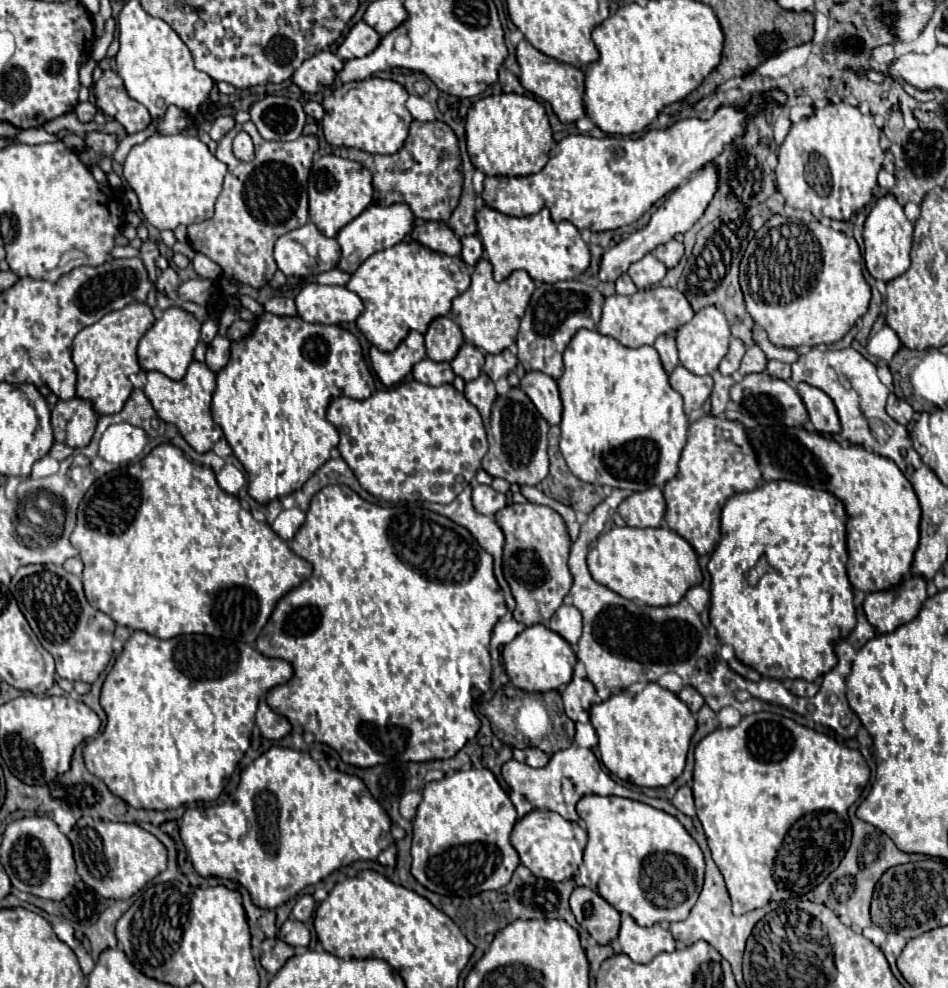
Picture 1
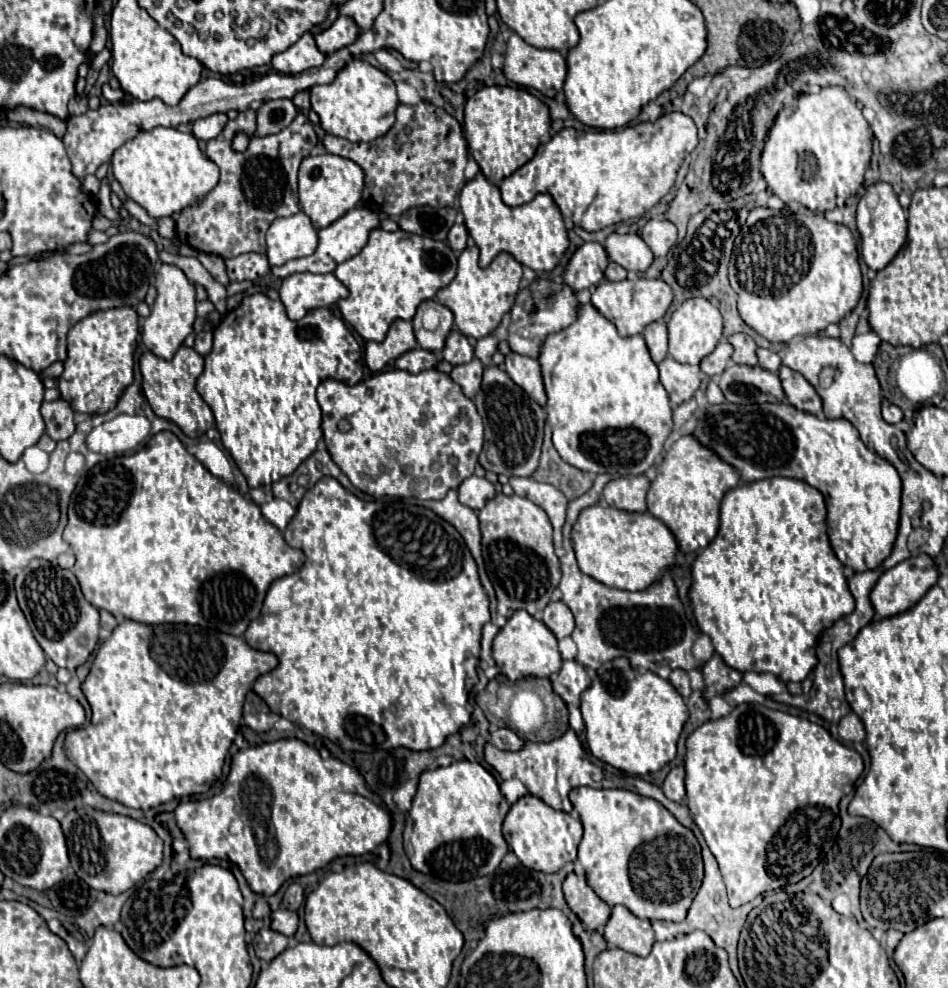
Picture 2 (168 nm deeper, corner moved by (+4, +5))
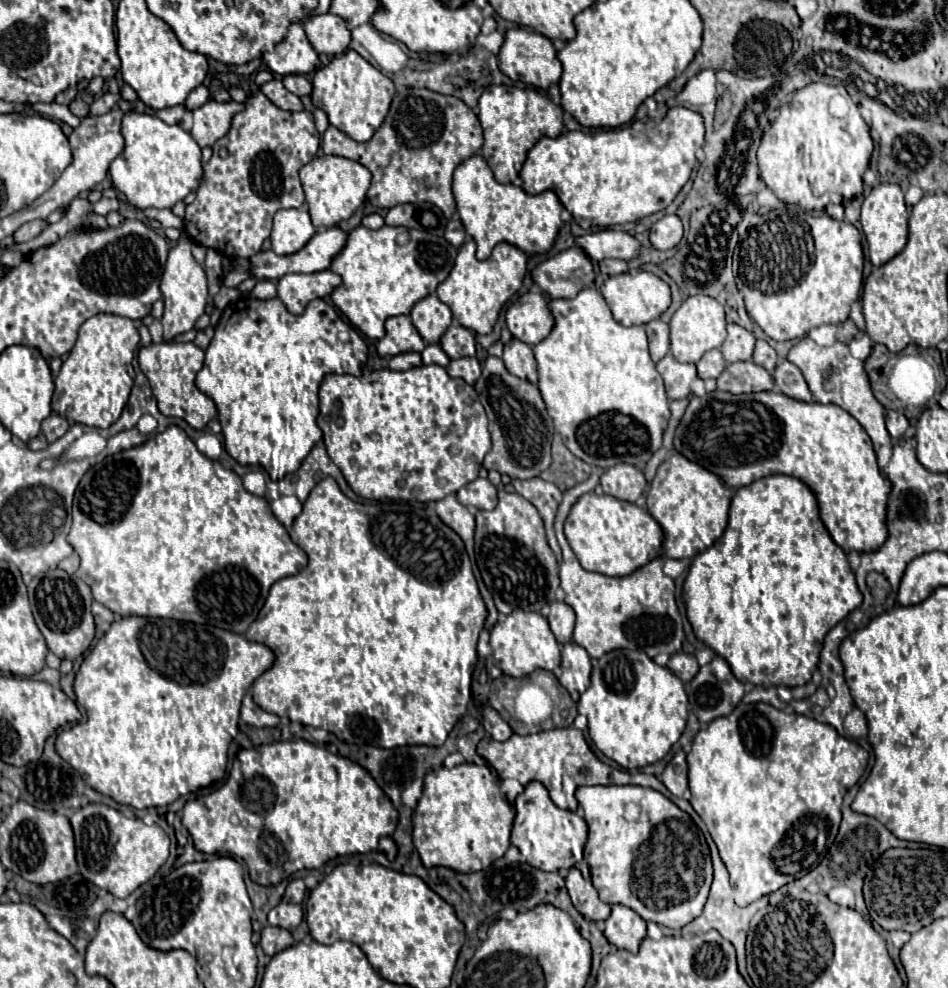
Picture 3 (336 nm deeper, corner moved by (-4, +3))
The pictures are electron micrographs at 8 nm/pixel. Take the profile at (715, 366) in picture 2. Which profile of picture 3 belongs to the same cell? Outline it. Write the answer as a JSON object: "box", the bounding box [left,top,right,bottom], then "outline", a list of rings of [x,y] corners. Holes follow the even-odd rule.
{"box":[696,350,726,380],"outline":[[[710,350],[708,354],[704,354],[704,358],[700,358],[700,362],[696,362],[696,370],[702,380],[718,378],[724,368],[726,368],[726,360],[722,358],[720,350]]]}

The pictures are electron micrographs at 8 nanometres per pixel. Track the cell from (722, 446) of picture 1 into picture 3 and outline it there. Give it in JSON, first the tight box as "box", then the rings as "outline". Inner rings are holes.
{"box":[646,454,732,558],"outline":[[[672,454],[658,466],[646,500],[648,512],[664,532],[662,554],[668,558],[694,558],[724,534],[732,490],[716,474],[686,460],[682,454]]]}

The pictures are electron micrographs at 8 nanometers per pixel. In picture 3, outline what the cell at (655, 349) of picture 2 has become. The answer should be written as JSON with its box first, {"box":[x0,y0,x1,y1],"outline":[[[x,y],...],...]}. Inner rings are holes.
{"box":[646,318,670,362],"outline":[[[660,318],[648,322],[646,326],[646,334],[648,334],[648,344],[650,344],[650,356],[654,362],[658,362],[660,358],[664,358],[670,350],[670,338],[668,338],[668,324],[662,322]]]}

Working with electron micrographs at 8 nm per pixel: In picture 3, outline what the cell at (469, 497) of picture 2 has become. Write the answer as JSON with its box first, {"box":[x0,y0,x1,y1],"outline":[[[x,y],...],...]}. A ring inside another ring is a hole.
{"box":[456,478,498,510],"outline":[[[476,478],[474,482],[460,488],[456,498],[460,504],[472,506],[476,510],[492,510],[498,502],[496,488],[486,478]]]}

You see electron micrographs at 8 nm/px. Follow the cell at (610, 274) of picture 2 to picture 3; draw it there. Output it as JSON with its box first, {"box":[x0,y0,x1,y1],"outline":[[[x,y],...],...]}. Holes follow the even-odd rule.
{"box":[598,260,628,276],"outline":[[[602,260],[598,263],[598,266],[600,266],[602,276],[616,276],[616,274],[622,274],[622,272],[628,270],[624,260]]]}

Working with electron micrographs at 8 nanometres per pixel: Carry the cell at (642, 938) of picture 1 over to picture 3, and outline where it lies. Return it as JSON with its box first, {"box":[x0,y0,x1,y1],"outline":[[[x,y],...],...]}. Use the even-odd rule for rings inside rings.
{"box":[604,904,646,954],"outline":[[[616,904],[612,906],[612,914],[606,918],[604,936],[612,946],[636,954],[646,936],[646,922],[632,908]]]}

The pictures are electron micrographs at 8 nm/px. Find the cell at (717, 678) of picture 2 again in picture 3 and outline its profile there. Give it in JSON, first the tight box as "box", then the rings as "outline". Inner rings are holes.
{"box":[690,656,744,726],"outline":[[[716,656],[690,680],[690,706],[698,722],[706,726],[714,718],[730,714],[744,696],[744,684],[734,678],[724,658]]]}

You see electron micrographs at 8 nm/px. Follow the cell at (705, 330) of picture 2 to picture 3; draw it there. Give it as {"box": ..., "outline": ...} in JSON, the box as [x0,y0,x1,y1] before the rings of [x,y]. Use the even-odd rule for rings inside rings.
{"box":[670,296,726,362],"outline":[[[688,296],[670,320],[670,352],[680,362],[698,362],[704,352],[720,348],[726,338],[724,306],[710,296]]]}

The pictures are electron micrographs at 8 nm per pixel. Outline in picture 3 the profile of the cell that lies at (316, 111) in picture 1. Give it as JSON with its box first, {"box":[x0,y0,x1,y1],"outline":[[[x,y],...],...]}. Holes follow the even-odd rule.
{"box":[282,74,312,96],"outline":[[[290,74],[290,76],[284,76],[282,78],[286,90],[290,90],[292,94],[296,96],[304,96],[304,94],[310,94],[312,92],[312,84],[308,82],[308,78],[300,76],[300,74]]]}

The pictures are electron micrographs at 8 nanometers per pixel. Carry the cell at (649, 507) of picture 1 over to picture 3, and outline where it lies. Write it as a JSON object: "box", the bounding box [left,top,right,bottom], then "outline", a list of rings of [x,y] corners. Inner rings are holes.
{"box":[600,464,646,502],"outline":[[[620,464],[604,470],[604,474],[600,476],[600,486],[604,494],[626,502],[636,502],[646,488],[646,480],[636,466]]]}

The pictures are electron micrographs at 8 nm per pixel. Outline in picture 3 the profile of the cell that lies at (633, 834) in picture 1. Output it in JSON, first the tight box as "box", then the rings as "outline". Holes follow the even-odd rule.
{"box":[576,786,712,930],"outline":[[[580,786],[576,800],[584,810],[584,820],[590,828],[584,846],[584,858],[590,866],[592,884],[606,904],[624,904],[642,920],[656,922],[672,930],[680,930],[700,916],[712,884],[712,860],[708,844],[694,820],[680,810],[672,800],[652,788],[642,786]],[[628,806],[638,806],[638,816],[628,816]]]}

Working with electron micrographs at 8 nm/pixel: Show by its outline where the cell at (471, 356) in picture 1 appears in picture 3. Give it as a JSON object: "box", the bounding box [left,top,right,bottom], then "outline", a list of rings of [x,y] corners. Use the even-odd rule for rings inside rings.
{"box":[440,324,476,358],"outline":[[[452,324],[444,336],[440,338],[440,346],[442,350],[450,356],[450,358],[464,358],[464,356],[476,356],[476,342],[474,342],[474,334],[460,326],[460,324]]]}

